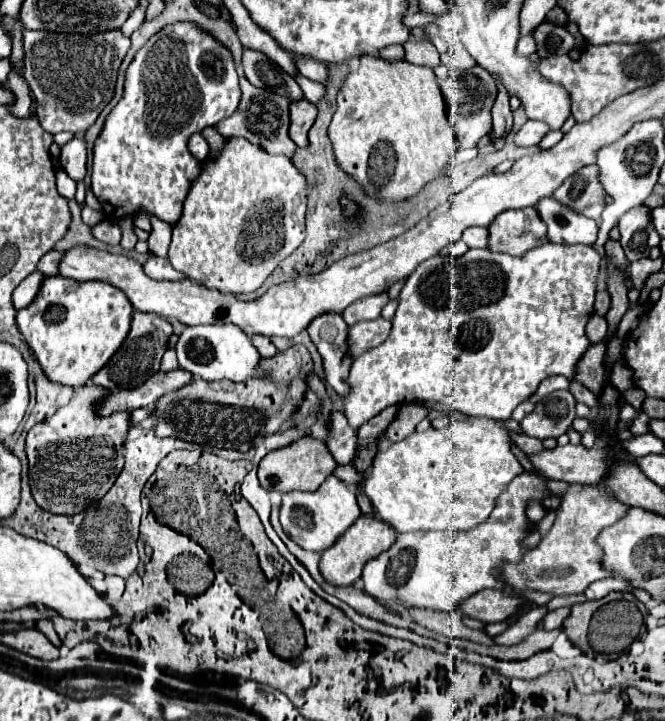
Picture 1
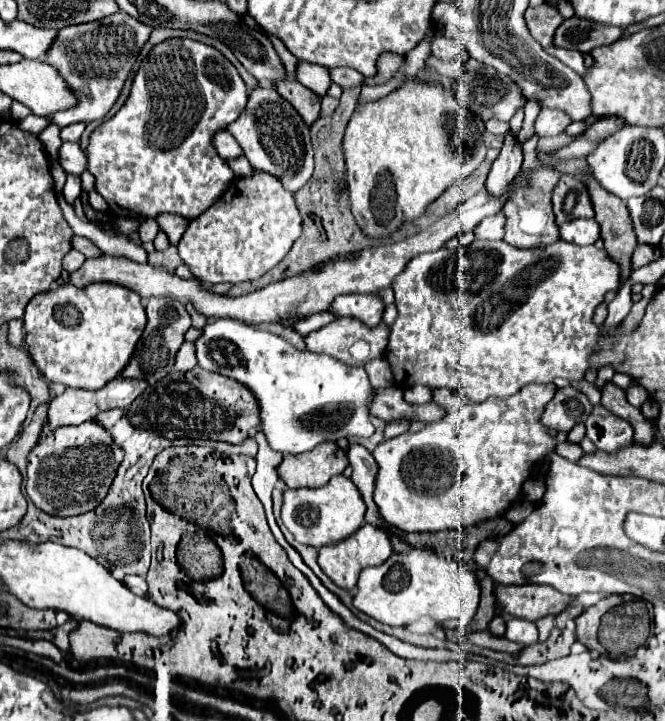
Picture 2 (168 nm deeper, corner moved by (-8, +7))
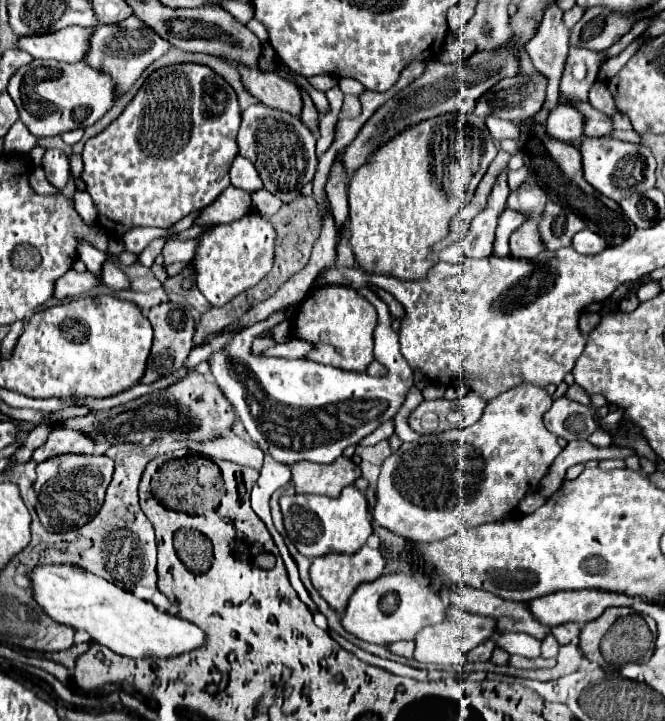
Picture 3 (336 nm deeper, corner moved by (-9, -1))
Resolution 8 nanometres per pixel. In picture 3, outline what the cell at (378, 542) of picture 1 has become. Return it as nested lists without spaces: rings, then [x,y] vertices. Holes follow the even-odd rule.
[[[364,545],[356,555],[324,555],[324,559],[312,559],[310,579],[312,579],[314,589],[322,595],[322,599],[336,613],[342,615],[346,609],[346,603],[348,603],[350,595],[356,591],[356,587],[378,579],[382,575],[382,569],[384,569],[384,559],[382,559],[380,551]]]

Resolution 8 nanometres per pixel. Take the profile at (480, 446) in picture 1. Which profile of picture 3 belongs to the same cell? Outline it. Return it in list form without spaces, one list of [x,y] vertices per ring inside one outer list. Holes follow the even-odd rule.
[[[512,387],[494,397],[486,405],[480,421],[472,427],[452,429],[436,437],[420,437],[418,443],[404,443],[382,463],[372,513],[374,521],[408,541],[436,541],[454,535],[456,531],[502,519],[520,503],[524,495],[538,489],[540,479],[548,473],[550,465],[562,451],[556,435],[552,435],[542,423],[542,415],[550,405],[552,399],[542,387]]]

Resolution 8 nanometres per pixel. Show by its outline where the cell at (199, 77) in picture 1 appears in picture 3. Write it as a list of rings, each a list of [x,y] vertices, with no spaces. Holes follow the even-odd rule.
[[[172,65],[154,71],[122,115],[86,141],[82,181],[98,211],[96,225],[122,237],[134,227],[172,227],[192,211],[208,207],[228,185],[230,165],[238,155],[236,133],[240,107],[234,89],[206,65]]]

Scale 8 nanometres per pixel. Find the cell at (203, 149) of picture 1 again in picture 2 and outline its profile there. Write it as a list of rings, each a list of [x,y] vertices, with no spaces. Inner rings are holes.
[[[221,129],[213,135],[213,145],[217,149],[217,153],[223,157],[223,159],[233,159],[233,157],[239,157],[243,155],[241,147],[235,143],[233,135],[227,131],[227,129]]]

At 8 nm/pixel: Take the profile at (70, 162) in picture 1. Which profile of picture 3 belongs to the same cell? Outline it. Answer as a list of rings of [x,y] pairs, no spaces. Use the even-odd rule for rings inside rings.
[[[46,149],[42,157],[42,167],[50,185],[54,185],[56,189],[62,189],[66,185],[70,177],[70,163],[60,149]]]

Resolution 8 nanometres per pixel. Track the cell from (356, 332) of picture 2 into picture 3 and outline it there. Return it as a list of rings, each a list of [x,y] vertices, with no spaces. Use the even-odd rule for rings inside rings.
[[[290,339],[286,343],[278,343],[266,351],[262,351],[262,355],[270,355],[270,357],[284,357],[284,359],[298,359],[302,355],[306,355],[308,351],[312,351],[310,343],[298,341],[298,339]]]

